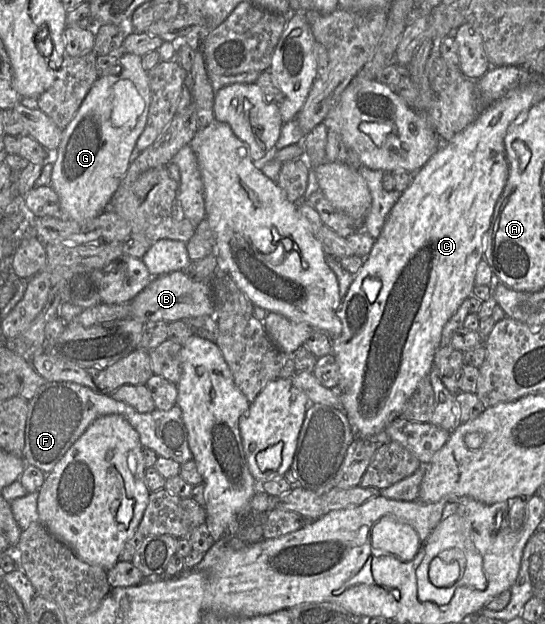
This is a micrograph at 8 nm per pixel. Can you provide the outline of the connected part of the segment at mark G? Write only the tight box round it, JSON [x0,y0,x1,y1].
[51,53,151,222]

